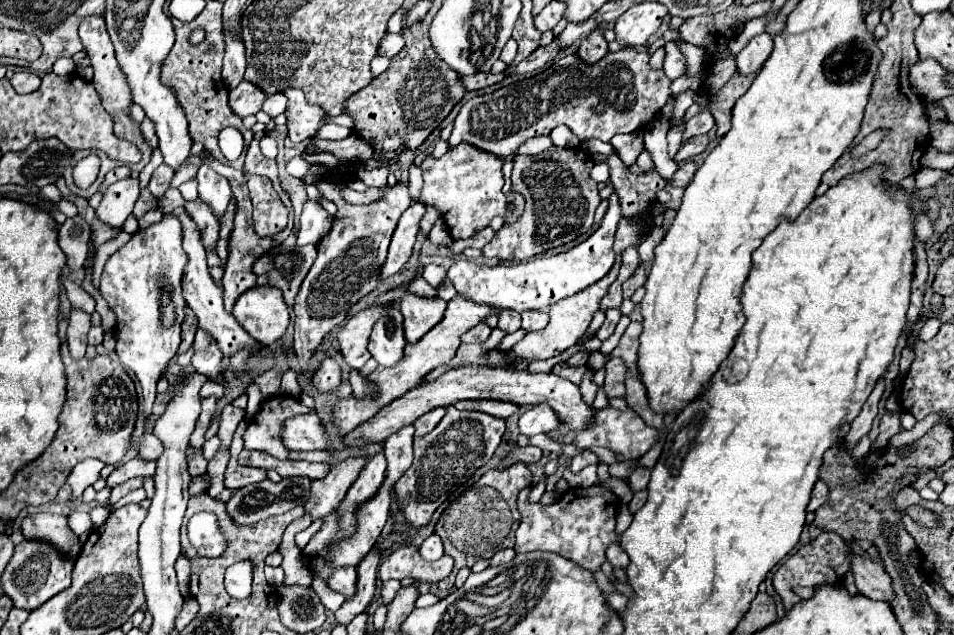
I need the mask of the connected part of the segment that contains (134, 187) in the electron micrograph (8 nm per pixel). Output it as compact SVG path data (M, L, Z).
M133 176L123 178L105 190L99 208L95 210L97 218L113 228L121 228L125 218L133 212L137 198L139 198L139 180Z

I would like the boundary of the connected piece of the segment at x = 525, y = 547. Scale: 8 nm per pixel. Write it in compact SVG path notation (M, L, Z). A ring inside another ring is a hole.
M599 462L597 466L599 482L589 488L573 488L573 500L565 504L565 496L561 496L553 504L541 504L541 502L529 502L529 488L525 488L519 494L519 512L521 512L521 524L517 528L517 542L515 552L531 552L531 550L543 550L543 552L555 552L561 554L583 568L597 572L601 570L601 564L607 560L605 550L609 544L619 542L619 534L615 532L615 496L609 488L603 486L605 480L611 478L609 466Z

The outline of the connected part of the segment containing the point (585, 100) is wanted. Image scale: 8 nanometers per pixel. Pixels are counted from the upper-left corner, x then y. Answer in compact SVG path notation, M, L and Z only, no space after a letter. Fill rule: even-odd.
M623 48L619 52L607 52L599 62L587 64L583 62L575 52L563 54L553 60L553 64L539 74L513 82L509 86L501 86L499 90L483 96L473 96L471 100L465 100L461 106L459 116L455 118L453 132L449 136L449 146L455 146L459 142L475 144L477 148L485 148L487 152L495 152L495 156L511 156L517 152L517 148L535 136L551 134L551 130L559 124L569 126L579 140L599 138L603 142L609 142L615 134L621 132L633 132L639 128L645 128L653 114L665 106L669 98L669 84L671 80L665 76L663 70L653 70L649 64L647 52L635 52L633 48ZM595 104L603 104L603 112L595 112Z

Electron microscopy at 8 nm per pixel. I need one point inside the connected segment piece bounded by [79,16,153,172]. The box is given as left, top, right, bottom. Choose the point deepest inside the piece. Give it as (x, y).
(112, 86)

